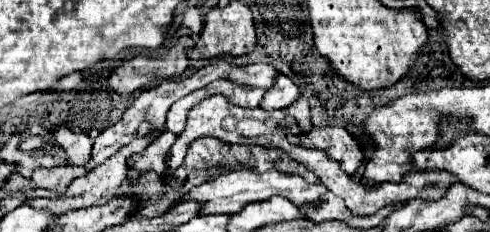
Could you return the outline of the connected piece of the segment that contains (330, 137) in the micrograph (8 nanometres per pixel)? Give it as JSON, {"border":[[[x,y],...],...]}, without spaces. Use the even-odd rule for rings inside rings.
{"border":[[[321,127],[321,129],[311,129],[309,133],[299,133],[299,135],[289,133],[287,139],[293,145],[325,149],[325,153],[331,159],[335,159],[347,175],[353,175],[363,161],[359,143],[343,127]]]}

